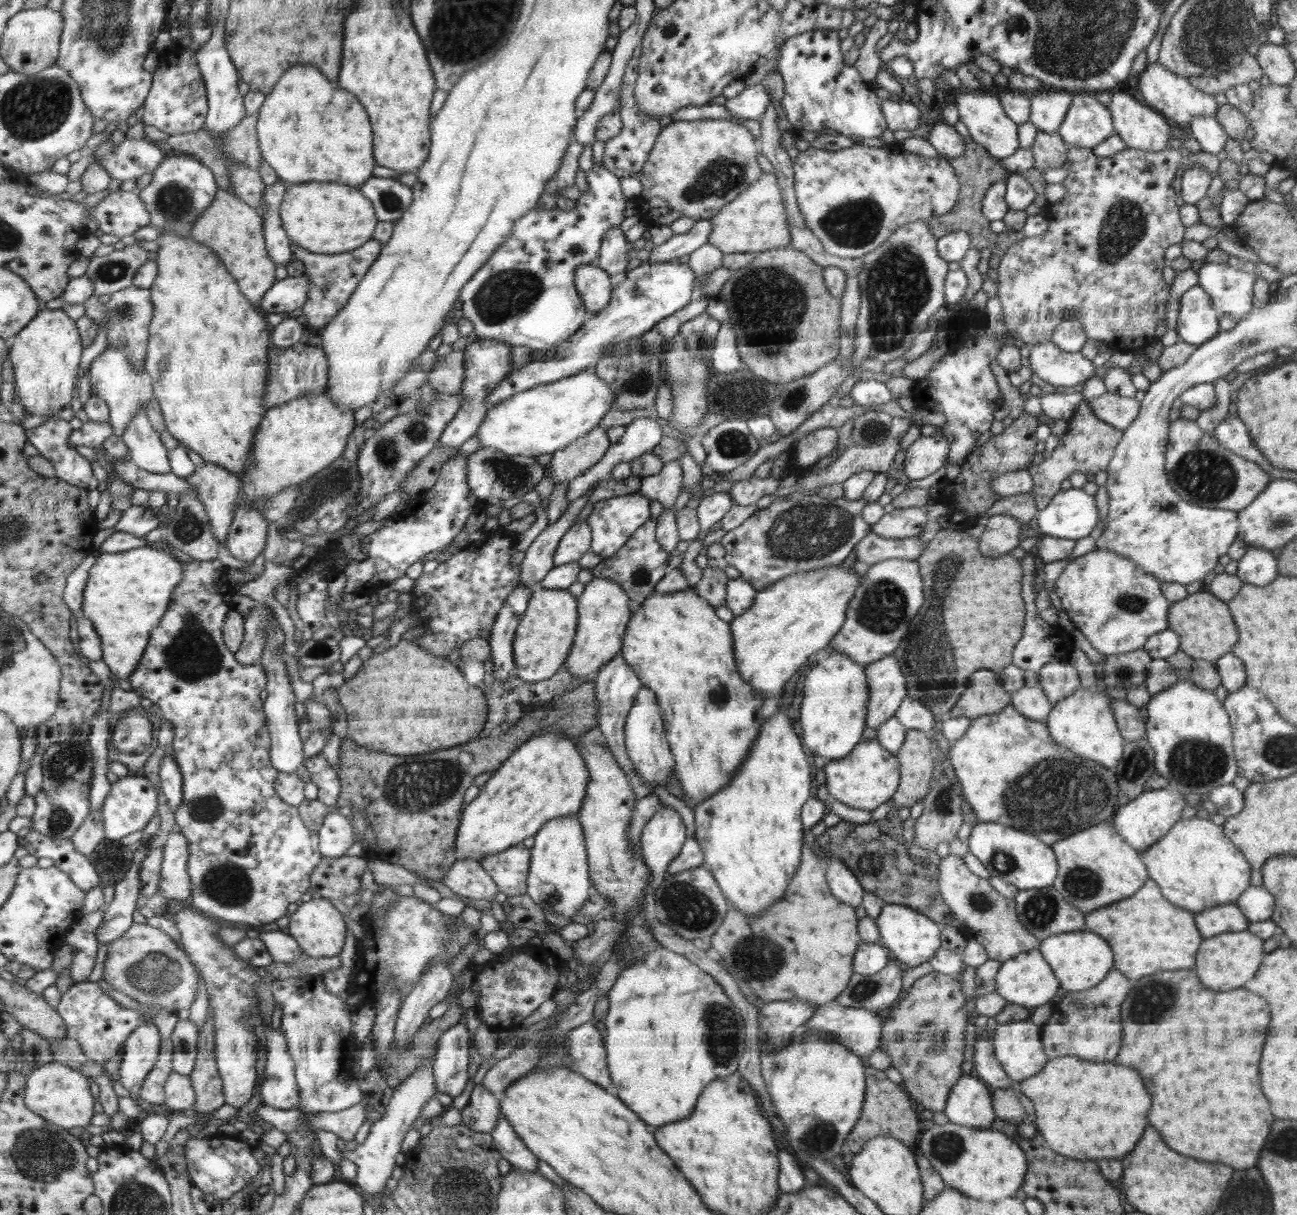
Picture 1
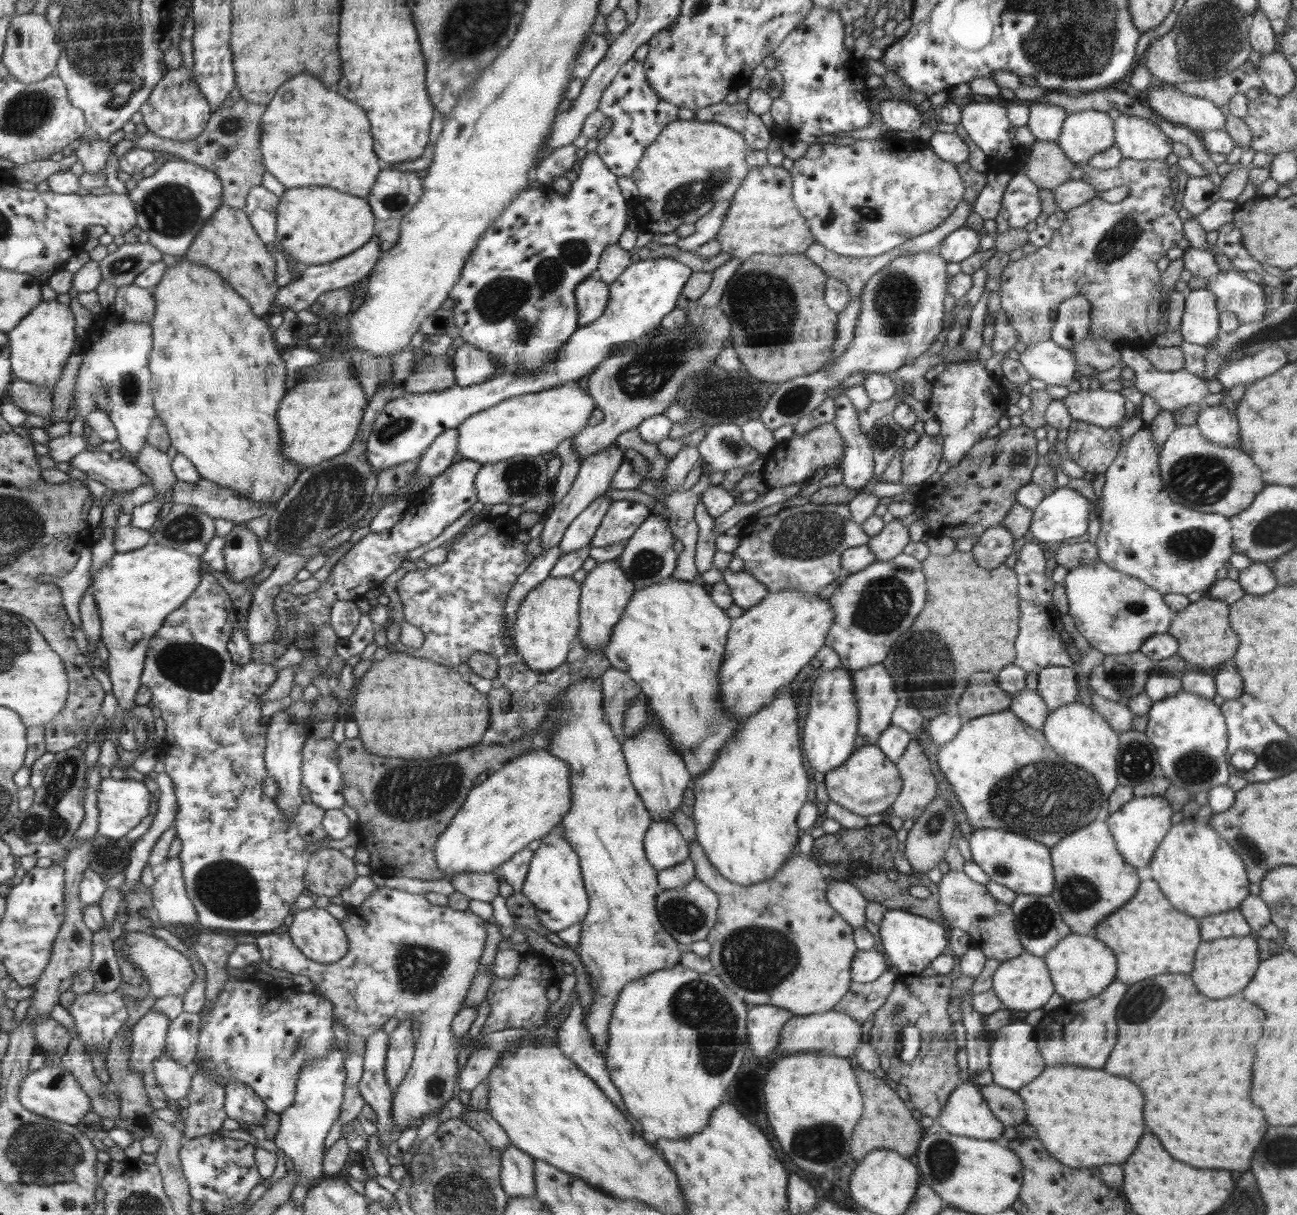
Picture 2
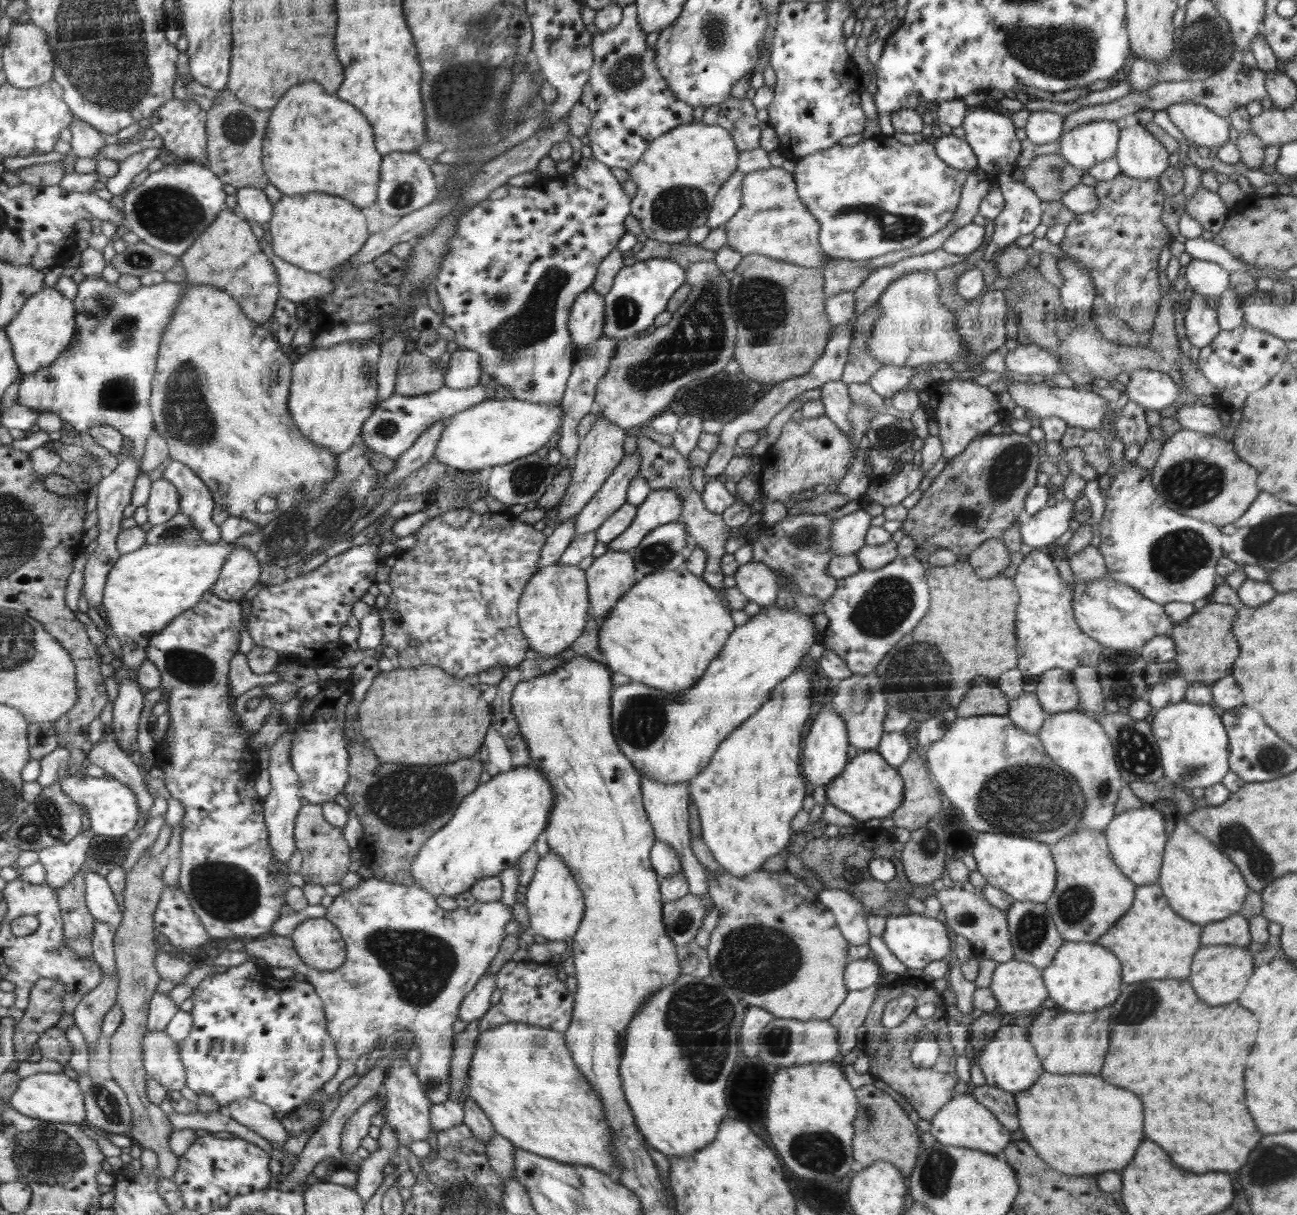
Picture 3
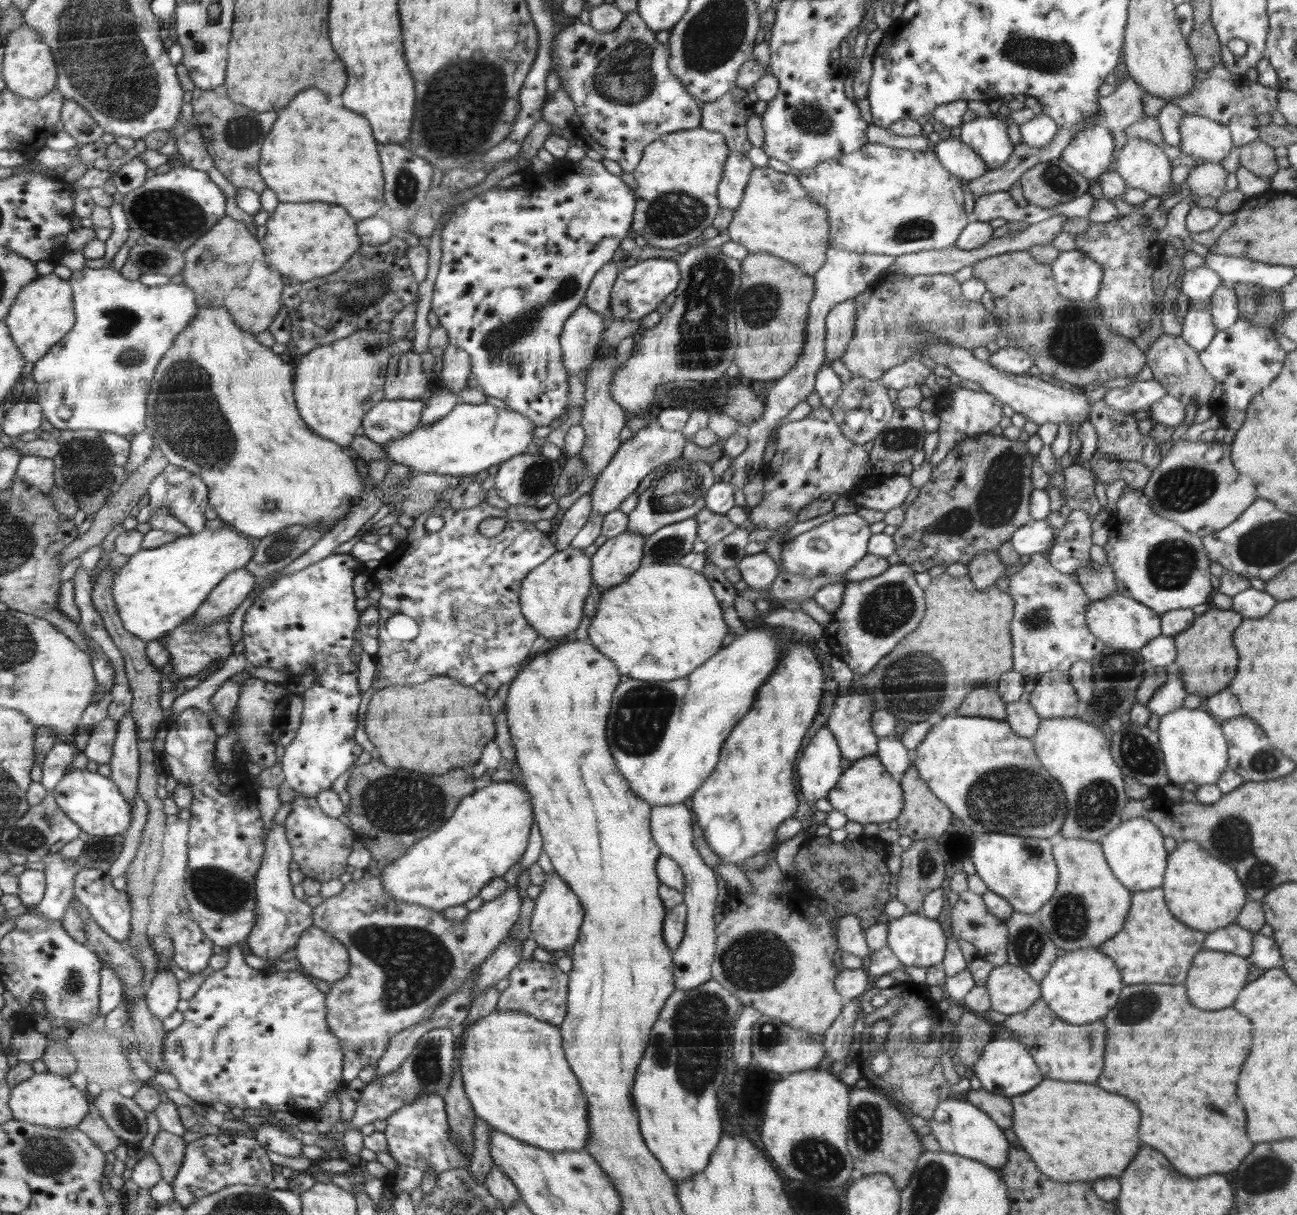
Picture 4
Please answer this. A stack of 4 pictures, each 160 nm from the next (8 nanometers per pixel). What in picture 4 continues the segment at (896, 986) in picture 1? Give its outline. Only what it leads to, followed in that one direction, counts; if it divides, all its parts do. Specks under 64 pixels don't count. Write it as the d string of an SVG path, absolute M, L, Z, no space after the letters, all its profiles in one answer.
M851 999L837 1020L830 1025L824 1034L823 1045L829 1060L844 1060L848 1056L850 1044L854 1040L853 1024L856 1022L857 1013L861 1009L860 999Z

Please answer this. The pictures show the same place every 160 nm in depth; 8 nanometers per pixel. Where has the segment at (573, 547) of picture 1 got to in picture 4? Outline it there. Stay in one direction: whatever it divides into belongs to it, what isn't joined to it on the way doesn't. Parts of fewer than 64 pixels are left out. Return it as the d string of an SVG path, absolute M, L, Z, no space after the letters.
M652 415L647 427L641 428L631 438L623 441L616 456L596 479L595 487L590 492L593 500L593 515L603 514L605 516L616 510L621 502L636 491L642 478L648 476L654 468L680 458L686 444L687 438L681 430L666 430L658 422L657 415Z

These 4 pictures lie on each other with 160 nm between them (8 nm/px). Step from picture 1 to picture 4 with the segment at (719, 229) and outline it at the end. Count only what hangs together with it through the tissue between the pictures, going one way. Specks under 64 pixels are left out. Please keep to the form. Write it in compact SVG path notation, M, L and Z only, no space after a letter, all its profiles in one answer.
M764 167L751 172L743 200L733 210L726 232L731 241L745 246L749 254L772 254L793 263L806 274L814 274L828 260L830 230L827 208L802 188L798 177Z

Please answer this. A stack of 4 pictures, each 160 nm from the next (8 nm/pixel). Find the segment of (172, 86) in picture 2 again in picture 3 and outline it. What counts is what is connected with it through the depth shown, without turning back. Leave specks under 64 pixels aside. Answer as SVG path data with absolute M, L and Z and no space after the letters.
M187 98L169 100L149 120L150 129L162 138L166 149L182 161L203 165L208 150L208 138L205 135L208 129L208 113L196 101Z

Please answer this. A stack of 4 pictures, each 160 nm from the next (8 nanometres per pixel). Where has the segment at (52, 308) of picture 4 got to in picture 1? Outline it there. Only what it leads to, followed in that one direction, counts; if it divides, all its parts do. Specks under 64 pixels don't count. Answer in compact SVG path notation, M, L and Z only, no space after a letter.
M45 309L13 339L11 362L15 369L18 401L32 415L58 417L62 406L68 404L74 394L76 370L80 364L80 334L74 319L62 309Z

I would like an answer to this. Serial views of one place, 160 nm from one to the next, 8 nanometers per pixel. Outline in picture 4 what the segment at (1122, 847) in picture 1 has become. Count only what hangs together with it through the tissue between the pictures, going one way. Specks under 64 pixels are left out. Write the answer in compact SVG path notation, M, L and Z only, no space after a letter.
M1082 838L1054 840L1053 857L1058 869L1057 887L1050 902L1037 910L1040 922L1056 945L1057 956L1073 950L1096 947L1123 927L1133 892L1112 873L1101 843Z

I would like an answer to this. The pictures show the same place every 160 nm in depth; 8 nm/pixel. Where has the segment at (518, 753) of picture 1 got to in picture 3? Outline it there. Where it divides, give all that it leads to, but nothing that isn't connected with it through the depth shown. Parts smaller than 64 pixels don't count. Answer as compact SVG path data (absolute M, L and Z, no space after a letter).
M525 764L493 776L490 781L474 789L474 794L466 797L466 802L458 807L458 814L454 813L454 822L450 822L446 830L438 830L438 834L434 833L434 838L430 838L426 846L421 846L412 864L414 884L435 897L441 894L456 897L469 891L474 882L500 875L500 872L516 864L523 854L533 849L536 837L549 824L554 801L556 794L553 793L553 787L537 766Z

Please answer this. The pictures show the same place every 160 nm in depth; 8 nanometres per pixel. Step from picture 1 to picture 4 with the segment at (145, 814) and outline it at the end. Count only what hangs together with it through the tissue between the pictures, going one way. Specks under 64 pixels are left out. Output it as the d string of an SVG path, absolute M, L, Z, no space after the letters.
M74 769L62 777L62 782L53 790L58 804L66 816L78 823L83 832L94 836L124 834L132 824L132 805L118 790L117 783L110 777L90 772L88 769Z

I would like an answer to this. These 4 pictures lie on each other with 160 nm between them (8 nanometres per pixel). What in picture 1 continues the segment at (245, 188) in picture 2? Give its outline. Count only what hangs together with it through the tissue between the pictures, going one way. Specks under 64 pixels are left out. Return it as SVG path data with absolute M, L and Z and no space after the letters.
M258 113L247 115L232 128L228 130L228 134L222 137L212 136L210 132L197 131L196 133L186 133L182 135L170 135L166 141L162 141L164 146L171 151L181 155L190 155L196 159L200 159L206 167L216 176L217 188L224 191L233 192L230 186L230 171L226 168L226 157L236 161L238 165L246 165L246 167L258 171L263 157L257 140L257 117Z

